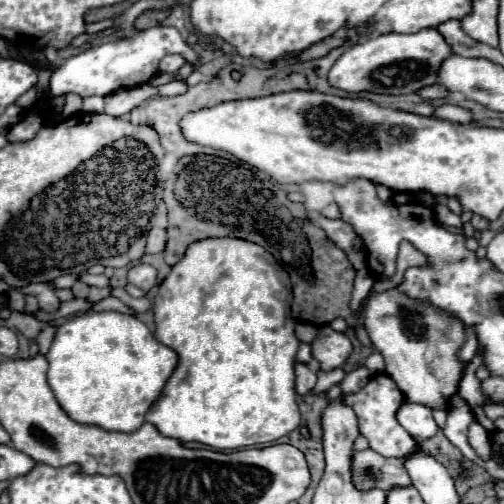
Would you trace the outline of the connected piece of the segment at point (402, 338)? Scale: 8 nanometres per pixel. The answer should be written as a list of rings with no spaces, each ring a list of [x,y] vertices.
[[[384,290],[380,294],[370,292],[364,302],[364,328],[372,340],[372,344],[380,350],[386,362],[386,374],[398,384],[408,402],[418,402],[430,408],[448,410],[448,398],[456,394],[458,382],[462,380],[462,366],[458,362],[458,352],[464,346],[466,330],[460,320],[450,314],[432,308],[426,300],[412,300],[404,296],[400,290]]]

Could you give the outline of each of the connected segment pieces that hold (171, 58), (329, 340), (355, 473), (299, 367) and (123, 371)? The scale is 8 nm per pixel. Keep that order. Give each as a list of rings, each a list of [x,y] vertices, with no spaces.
[[[168,54],[164,56],[164,60],[160,62],[160,72],[168,72],[168,74],[174,74],[178,72],[178,68],[186,64],[186,60],[182,56],[176,56],[176,54]]]
[[[330,326],[320,328],[316,340],[312,342],[312,356],[320,362],[322,370],[340,368],[352,352],[352,342],[346,334],[334,332]]]
[[[362,450],[352,454],[352,484],[356,490],[410,486],[412,480],[404,468],[404,458],[386,458],[374,450]]]
[[[296,364],[296,392],[308,394],[316,384],[316,374],[306,364]]]
[[[86,312],[58,326],[46,354],[48,384],[62,410],[80,424],[136,432],[176,366],[176,352],[154,340],[132,314]]]

